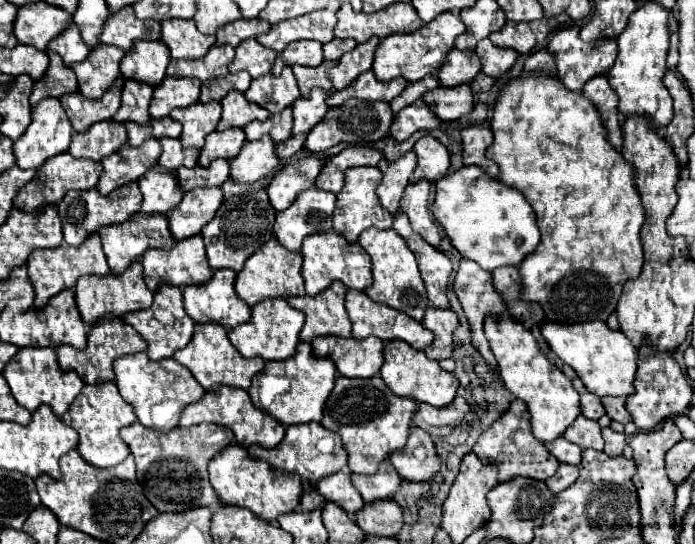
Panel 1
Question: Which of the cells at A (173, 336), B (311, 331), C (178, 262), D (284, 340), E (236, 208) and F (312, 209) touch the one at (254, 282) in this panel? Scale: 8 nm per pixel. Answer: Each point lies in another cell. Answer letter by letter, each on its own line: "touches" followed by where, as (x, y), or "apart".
A: apart
B: touches (295, 295)
C: apart
D: touches (267, 299)
E: touches (253, 253)
F: touches (285, 246)

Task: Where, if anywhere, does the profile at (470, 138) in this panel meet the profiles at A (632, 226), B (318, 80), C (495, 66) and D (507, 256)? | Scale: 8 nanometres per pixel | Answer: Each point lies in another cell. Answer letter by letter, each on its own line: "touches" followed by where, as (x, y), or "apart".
A: touches (487, 149)
B: apart
C: apart
D: touches (482, 169)

